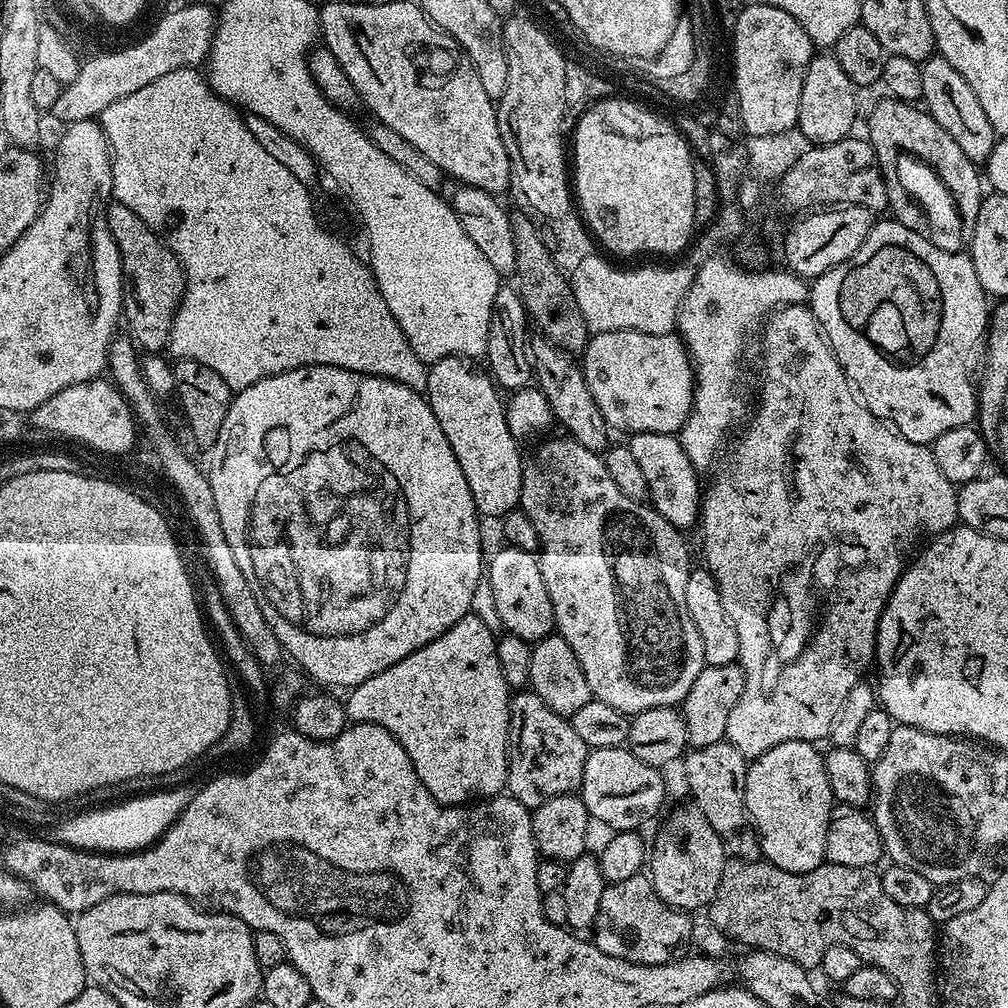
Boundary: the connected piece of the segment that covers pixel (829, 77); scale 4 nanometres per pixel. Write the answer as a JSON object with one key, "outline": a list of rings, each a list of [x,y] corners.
{"outline":[[[813,55],[806,78],[802,82],[798,132],[813,145],[849,139],[853,135],[852,127],[856,124],[856,95],[856,84],[850,82],[850,78],[846,78],[835,55]]]}

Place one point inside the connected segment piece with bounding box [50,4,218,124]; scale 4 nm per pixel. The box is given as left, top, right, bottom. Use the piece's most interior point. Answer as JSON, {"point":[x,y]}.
{"point":[183,38]}

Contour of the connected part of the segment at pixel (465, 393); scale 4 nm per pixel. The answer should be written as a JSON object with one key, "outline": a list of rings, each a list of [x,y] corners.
{"outline":[[[463,356],[444,357],[431,363],[428,371],[425,397],[434,416],[439,420],[439,426],[450,442],[455,457],[462,472],[466,475],[467,485],[470,486],[477,513],[484,518],[501,519],[507,513],[515,511],[520,505],[522,478],[524,477],[524,458],[520,456],[519,441],[511,434],[504,400],[500,398],[499,389],[491,375],[481,370],[471,359]]]}

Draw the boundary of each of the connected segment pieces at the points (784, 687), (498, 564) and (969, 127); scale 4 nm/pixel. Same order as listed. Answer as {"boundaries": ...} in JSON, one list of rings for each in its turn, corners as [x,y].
{"boundaries":[[[[791,304],[778,308],[767,318],[762,328],[763,334],[764,341],[760,344],[760,405],[757,408],[755,405],[750,419],[739,433],[741,436],[737,438],[736,445],[727,449],[728,457],[726,452],[719,461],[715,469],[716,477],[709,488],[707,485],[702,498],[703,563],[716,580],[722,606],[734,626],[734,634],[738,634],[738,663],[744,671],[742,698],[734,705],[734,710],[730,710],[724,739],[742,750],[750,762],[768,750],[774,750],[774,746],[782,742],[820,742],[820,739],[823,741],[827,737],[838,710],[842,710],[842,702],[846,702],[846,694],[850,694],[850,690],[865,679],[864,671],[873,667],[876,659],[876,627],[901,574],[921,545],[949,532],[958,524],[957,485],[952,484],[942,470],[938,470],[938,462],[934,462],[929,445],[910,442],[891,424],[879,420],[858,398],[838,358],[832,353],[811,307]]],[[[500,546],[487,561],[486,583],[494,590],[494,606],[498,606],[498,618],[502,618],[505,633],[529,642],[553,635],[556,626],[554,606],[542,579],[537,553]]],[[[933,54],[929,60],[920,64],[920,73],[922,74],[922,94],[924,95],[923,107],[958,142],[962,154],[970,158],[978,166],[983,165],[990,158],[997,142],[996,131],[994,126],[990,126],[990,118],[986,118],[982,106],[978,102],[978,97],[974,95],[974,90],[970,90],[970,82],[946,62],[946,58],[939,54]]]]}

